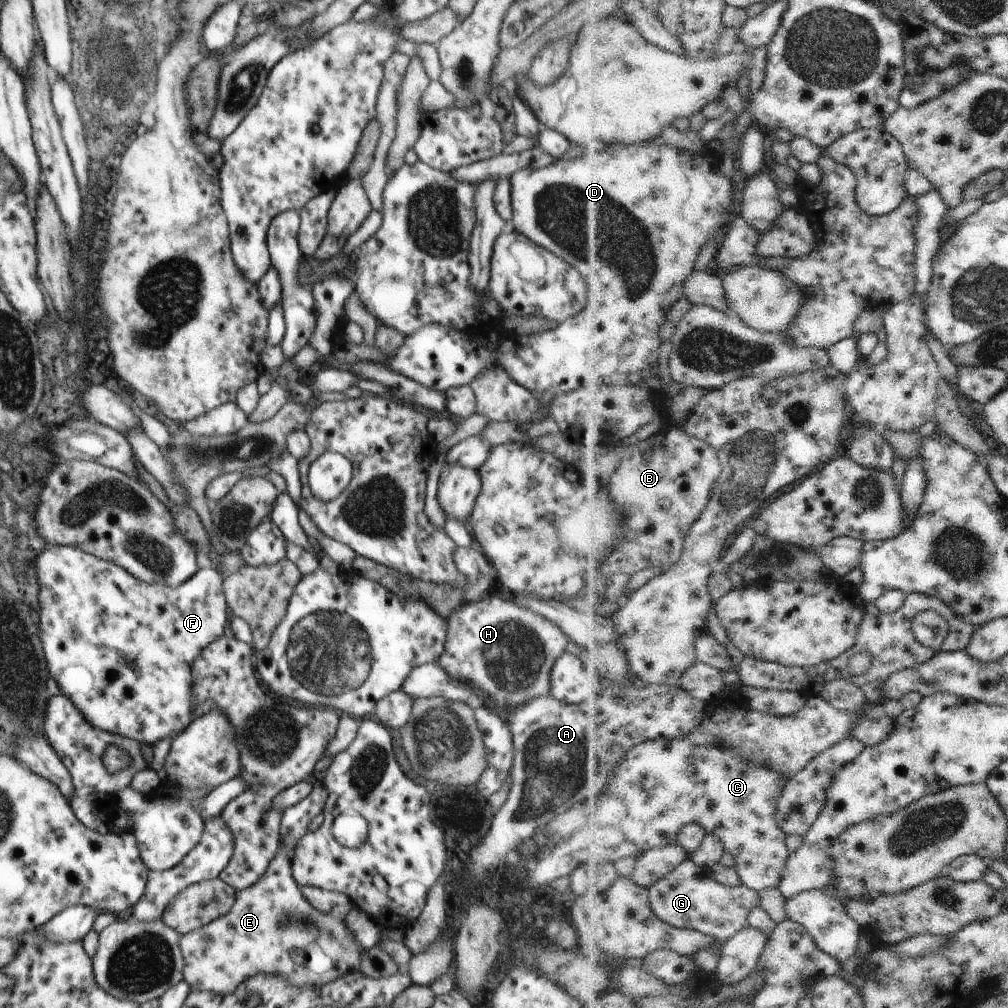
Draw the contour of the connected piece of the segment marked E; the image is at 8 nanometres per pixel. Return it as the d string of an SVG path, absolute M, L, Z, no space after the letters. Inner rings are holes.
M282 842L262 878L249 888L236 891L230 912L202 928L181 935L180 949L185 963L183 980L191 989L222 995L232 994L244 980L254 978L258 974L276 974L290 986L321 987L338 980L344 974L358 971L364 954L364 948L358 944L344 921L317 910L304 898L300 886L293 878L290 854Z

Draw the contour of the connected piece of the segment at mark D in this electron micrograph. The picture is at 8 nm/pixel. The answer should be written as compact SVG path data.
M634 144L630 146L618 145L616 147L610 147L608 150L600 153L582 154L576 158L570 158L570 160L560 159L552 160L551 164L547 165L547 168L542 169L522 169L519 172L514 173L510 177L511 185L511 204L512 204L512 221L514 224L514 231L520 232L523 236L526 236L529 240L532 240L534 244L546 248L551 255L558 256L561 260L566 260L567 264L578 268L578 273L582 276L584 281L590 282L590 307L582 308L578 316L563 321L560 324L560 328L554 328L554 330L547 330L546 332L540 332L539 334L530 334L530 336L518 335L516 332L504 331L501 336L501 343L490 344L488 338L473 337L470 332L460 332L460 330L454 330L454 328L448 328L448 326L442 326L442 324L428 324L428 326L422 326L420 330L416 330L414 334L404 338L402 346L396 350L394 356L382 352L376 344L368 345L365 342L362 344L352 344L352 342L343 342L340 345L336 345L333 353L336 356L338 362L344 362L344 364L358 364L358 362L378 362L380 366L388 366L392 372L400 372L404 374L408 380L414 380L426 388L434 388L442 393L448 391L448 388L452 386L468 386L470 385L476 376L486 370L486 368L492 368L494 364L498 364L500 368L504 368L510 378L520 384L523 388L530 390L534 396L542 396L542 394L552 394L553 397L560 396L560 394L568 394L576 388L590 388L590 386L602 386L604 384L610 385L622 385L622 384L636 384L646 385L650 382L651 378L658 377L660 374L660 348L664 339L660 337L660 326L666 326L667 312L678 302L680 299L684 299L686 294L686 282L690 279L690 276L694 276L696 272L696 262L698 262L698 256L710 239L715 239L718 235L718 231L725 226L730 226L729 214L732 207L734 195L734 188L732 187L732 177L726 177L721 171L724 155L720 156L720 152L716 152L714 148L706 146L704 152L692 152L692 150L682 150L678 146L660 146L660 144Z

